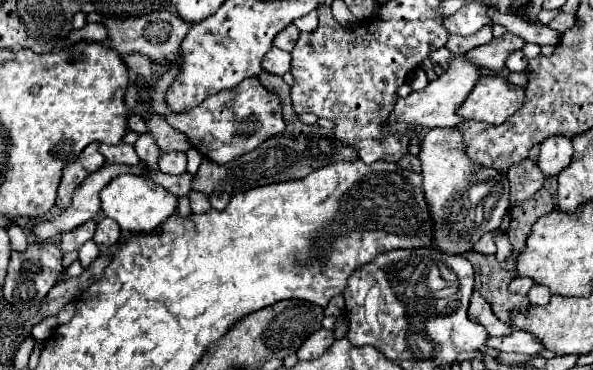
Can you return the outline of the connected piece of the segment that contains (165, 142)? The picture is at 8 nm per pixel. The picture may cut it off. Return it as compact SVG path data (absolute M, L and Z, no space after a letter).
M157 113L149 117L147 127L149 127L149 133L155 137L161 151L183 151L185 153L191 149L189 139L185 135L181 135L181 131L177 133L177 129L169 127L165 123L165 119L161 119Z

